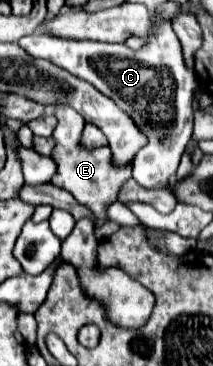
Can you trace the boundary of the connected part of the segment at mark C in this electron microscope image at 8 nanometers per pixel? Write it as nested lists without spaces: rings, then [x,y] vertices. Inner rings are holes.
[[[163,26],[163,30],[159,30],[159,34],[155,34],[155,36],[151,36],[147,46],[137,50],[137,52],[133,52],[125,44],[101,44],[101,42],[91,42],[91,40],[79,42],[79,40],[47,36],[41,32],[23,36],[17,44],[23,46],[23,50],[27,54],[31,54],[33,58],[49,60],[55,66],[65,68],[73,76],[93,84],[101,94],[109,96],[121,110],[125,110],[133,118],[133,122],[139,126],[139,130],[143,130],[143,134],[149,138],[149,144],[143,146],[133,158],[133,178],[137,180],[139,186],[143,186],[143,188],[163,186],[165,188],[169,184],[169,178],[175,176],[175,172],[177,172],[177,180],[182,180],[188,176],[193,167],[192,148],[188,149],[187,144],[191,140],[191,130],[193,130],[191,100],[193,100],[193,90],[197,90],[197,78],[195,78],[195,72],[189,70],[183,62],[181,44],[179,44],[171,26]]]

